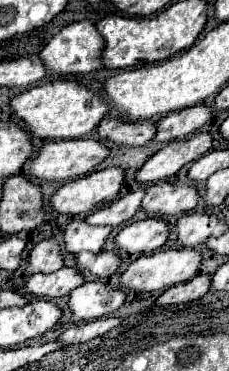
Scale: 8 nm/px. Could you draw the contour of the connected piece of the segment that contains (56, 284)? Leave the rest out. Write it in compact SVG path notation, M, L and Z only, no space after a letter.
M62 267L56 273L36 273L28 279L26 291L34 297L42 299L58 299L70 295L72 289L80 287L84 277L74 267Z

